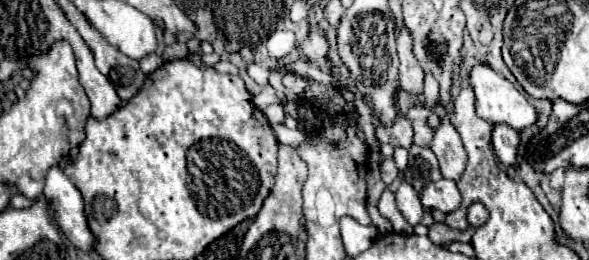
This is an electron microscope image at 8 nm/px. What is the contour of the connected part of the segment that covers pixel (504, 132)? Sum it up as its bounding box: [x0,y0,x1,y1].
[492,124,518,168]

